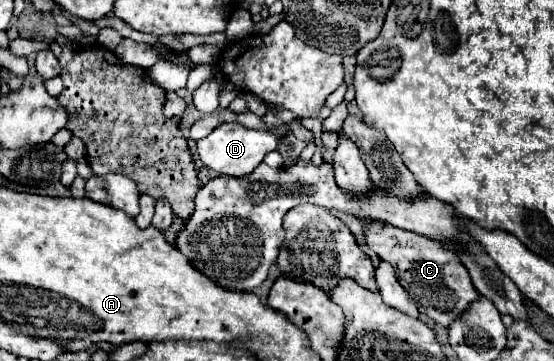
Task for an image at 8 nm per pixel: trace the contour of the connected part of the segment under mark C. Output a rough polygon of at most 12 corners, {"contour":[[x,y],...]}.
{"contour":[[388,224],[366,242],[418,310],[450,326],[476,298],[436,240]]}

